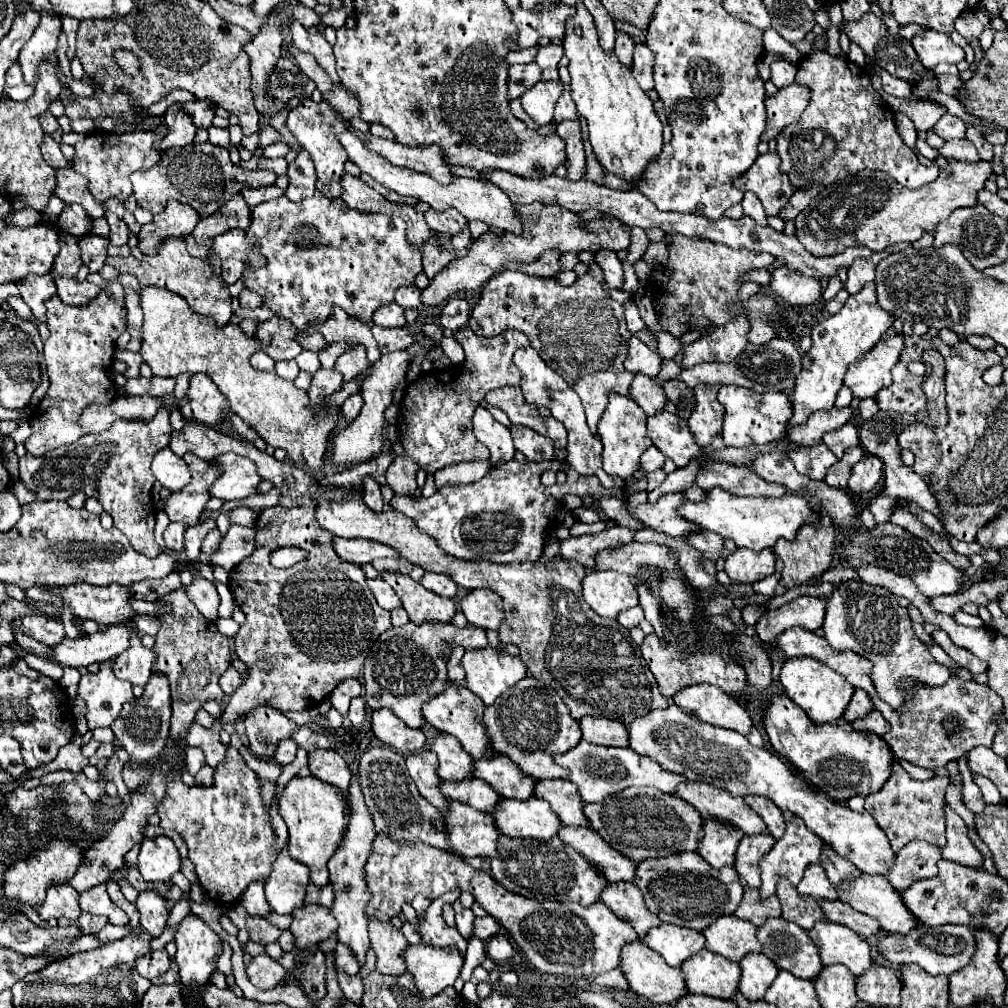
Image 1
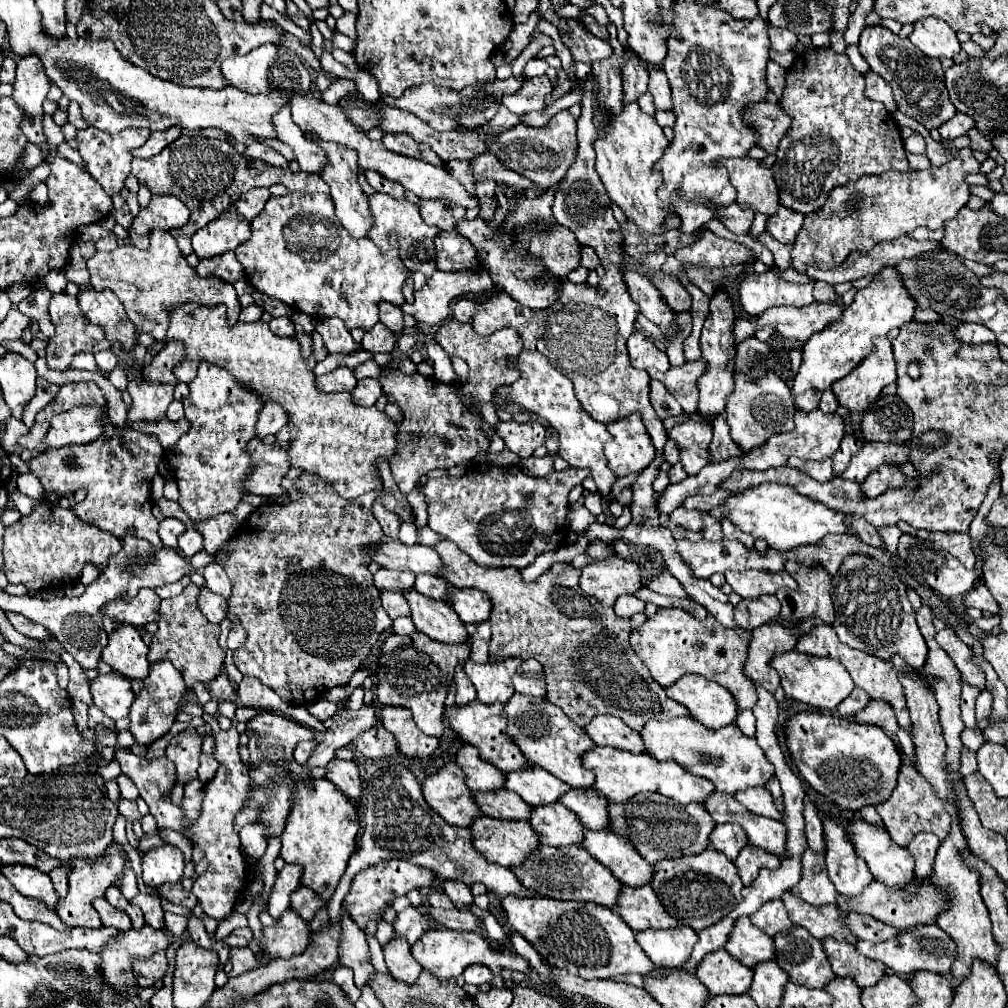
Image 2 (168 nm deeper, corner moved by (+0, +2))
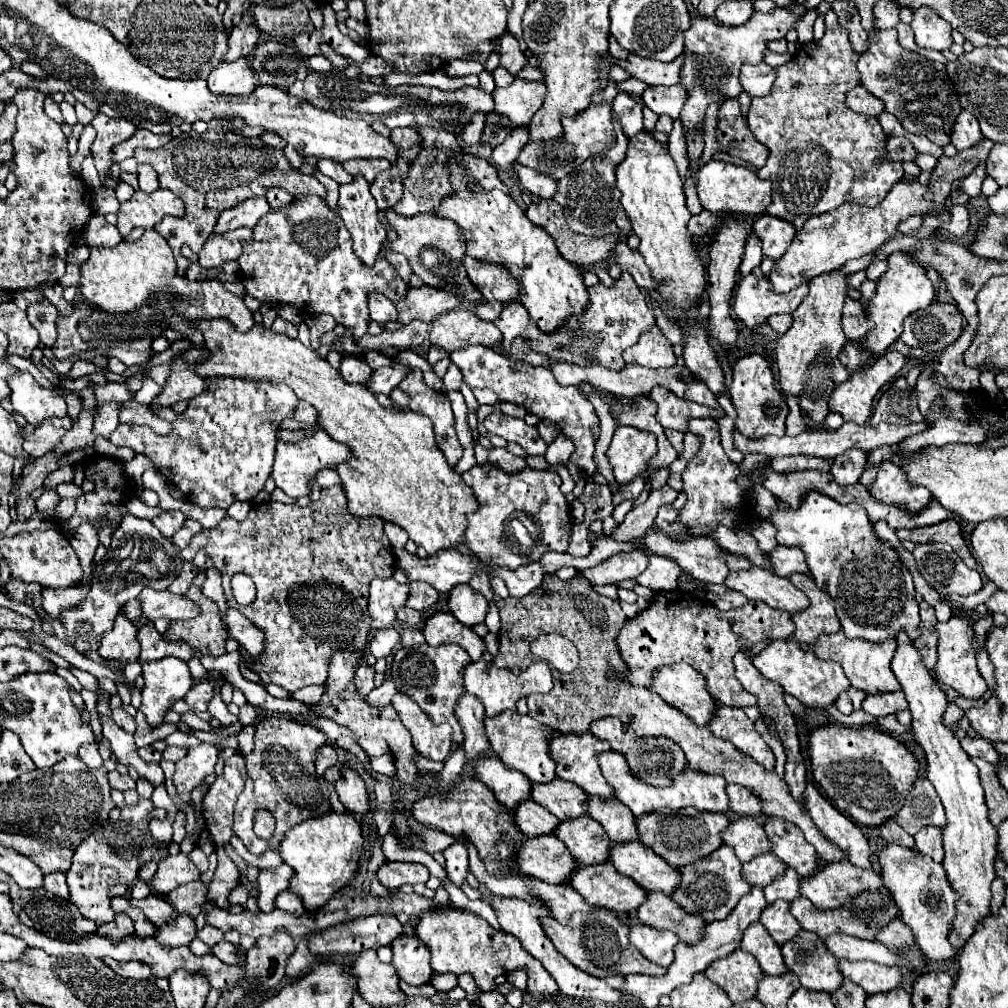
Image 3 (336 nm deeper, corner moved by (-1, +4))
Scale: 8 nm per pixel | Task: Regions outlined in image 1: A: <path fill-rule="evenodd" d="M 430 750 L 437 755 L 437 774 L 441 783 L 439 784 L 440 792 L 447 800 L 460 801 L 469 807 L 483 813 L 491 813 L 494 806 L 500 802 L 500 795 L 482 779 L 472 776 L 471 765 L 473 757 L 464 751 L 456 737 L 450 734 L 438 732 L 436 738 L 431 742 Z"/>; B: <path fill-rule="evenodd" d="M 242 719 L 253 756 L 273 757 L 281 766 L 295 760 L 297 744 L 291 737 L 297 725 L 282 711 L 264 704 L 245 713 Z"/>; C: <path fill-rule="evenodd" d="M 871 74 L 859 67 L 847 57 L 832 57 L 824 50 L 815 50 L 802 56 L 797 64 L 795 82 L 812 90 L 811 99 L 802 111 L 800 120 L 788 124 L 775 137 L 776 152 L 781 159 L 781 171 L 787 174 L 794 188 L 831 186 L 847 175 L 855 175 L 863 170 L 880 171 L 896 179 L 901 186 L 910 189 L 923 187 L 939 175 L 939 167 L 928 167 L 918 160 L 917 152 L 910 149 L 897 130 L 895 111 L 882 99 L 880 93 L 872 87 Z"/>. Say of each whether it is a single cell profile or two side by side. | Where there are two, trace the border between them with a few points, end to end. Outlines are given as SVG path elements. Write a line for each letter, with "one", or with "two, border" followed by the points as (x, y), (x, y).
A: two, border (472, 777), (458, 781), (453, 779), (441, 780)
B: two, border (290, 738), (282, 738), (276, 744), (274, 756)
C: one

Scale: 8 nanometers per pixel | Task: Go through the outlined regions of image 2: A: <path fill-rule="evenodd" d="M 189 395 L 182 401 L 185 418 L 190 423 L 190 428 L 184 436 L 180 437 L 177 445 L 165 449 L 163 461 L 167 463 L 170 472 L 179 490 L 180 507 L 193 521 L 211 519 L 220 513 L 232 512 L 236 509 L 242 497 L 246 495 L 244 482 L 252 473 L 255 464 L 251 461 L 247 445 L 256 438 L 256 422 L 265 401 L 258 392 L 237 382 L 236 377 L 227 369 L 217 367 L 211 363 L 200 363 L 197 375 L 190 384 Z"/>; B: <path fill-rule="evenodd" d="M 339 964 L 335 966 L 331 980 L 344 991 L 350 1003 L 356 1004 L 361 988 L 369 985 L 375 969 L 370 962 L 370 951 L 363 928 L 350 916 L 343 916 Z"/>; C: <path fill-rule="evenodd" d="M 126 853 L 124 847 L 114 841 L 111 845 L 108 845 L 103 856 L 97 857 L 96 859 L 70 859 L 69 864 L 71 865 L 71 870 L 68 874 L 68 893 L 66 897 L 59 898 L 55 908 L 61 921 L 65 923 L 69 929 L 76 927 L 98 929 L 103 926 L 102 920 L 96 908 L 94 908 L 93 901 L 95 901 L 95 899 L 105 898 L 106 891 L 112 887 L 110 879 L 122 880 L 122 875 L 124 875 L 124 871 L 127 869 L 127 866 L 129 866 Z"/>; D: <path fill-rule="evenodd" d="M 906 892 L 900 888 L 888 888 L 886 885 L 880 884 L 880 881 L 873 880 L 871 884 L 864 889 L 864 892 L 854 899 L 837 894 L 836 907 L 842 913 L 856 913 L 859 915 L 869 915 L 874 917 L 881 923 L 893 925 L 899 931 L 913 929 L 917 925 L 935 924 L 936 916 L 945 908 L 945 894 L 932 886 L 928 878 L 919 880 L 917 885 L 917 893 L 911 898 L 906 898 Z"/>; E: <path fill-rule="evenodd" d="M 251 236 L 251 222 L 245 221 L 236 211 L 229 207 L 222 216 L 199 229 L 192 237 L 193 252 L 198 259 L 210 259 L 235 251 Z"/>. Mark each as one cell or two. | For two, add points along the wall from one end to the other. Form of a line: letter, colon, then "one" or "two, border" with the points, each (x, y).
A: one
B: two, border (339, 964), (347, 966), (352, 971), (352, 980), (360, 988)
C: one
D: one
E: one

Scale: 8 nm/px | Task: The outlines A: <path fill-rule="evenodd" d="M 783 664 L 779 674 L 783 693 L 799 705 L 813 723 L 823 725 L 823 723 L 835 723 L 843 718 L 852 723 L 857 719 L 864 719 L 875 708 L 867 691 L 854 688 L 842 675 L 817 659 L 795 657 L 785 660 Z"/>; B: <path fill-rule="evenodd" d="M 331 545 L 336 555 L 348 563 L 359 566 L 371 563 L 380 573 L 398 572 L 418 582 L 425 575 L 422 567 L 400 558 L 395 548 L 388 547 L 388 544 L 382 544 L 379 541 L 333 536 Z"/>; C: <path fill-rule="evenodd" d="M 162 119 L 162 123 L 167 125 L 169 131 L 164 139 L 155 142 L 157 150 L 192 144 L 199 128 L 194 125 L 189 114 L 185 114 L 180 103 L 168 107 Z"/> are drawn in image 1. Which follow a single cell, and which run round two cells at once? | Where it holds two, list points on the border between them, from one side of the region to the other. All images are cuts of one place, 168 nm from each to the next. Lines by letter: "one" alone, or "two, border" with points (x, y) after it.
A: two, border (855, 688), (843, 711), (843, 717)
B: two, border (399, 558), (379, 557), (370, 562)
C: one

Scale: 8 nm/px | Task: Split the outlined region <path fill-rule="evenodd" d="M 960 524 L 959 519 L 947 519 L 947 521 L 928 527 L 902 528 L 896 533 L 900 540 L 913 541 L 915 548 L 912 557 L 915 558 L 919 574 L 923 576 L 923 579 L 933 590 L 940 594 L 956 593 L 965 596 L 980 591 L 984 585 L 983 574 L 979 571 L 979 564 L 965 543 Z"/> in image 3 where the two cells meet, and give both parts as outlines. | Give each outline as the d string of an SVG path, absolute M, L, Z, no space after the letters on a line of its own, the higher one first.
M947 519L947 521L936 523L928 527L919 527L916 529L899 529L897 537L900 540L913 541L918 543L944 543L953 547L960 559L970 569L978 569L979 564L976 562L974 555L969 551L967 543L962 534L961 521L959 519Z
M918 543L912 553L919 574L940 594L965 596L984 585L981 571L967 567L949 544Z

